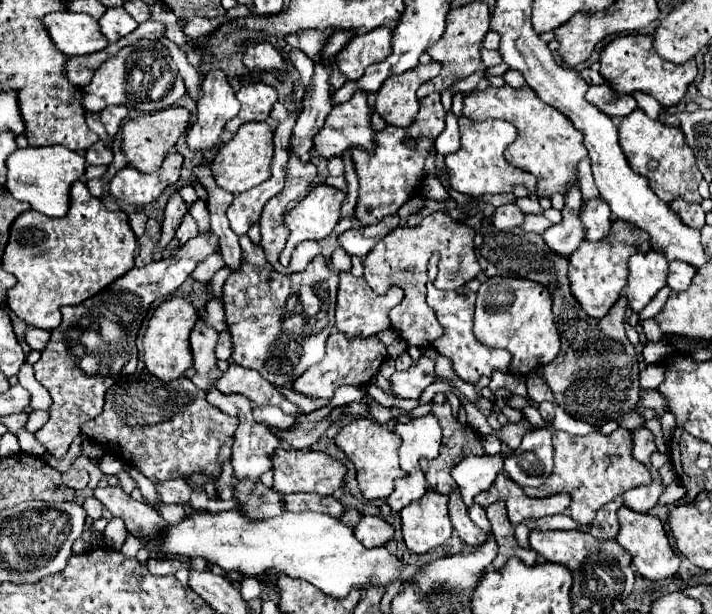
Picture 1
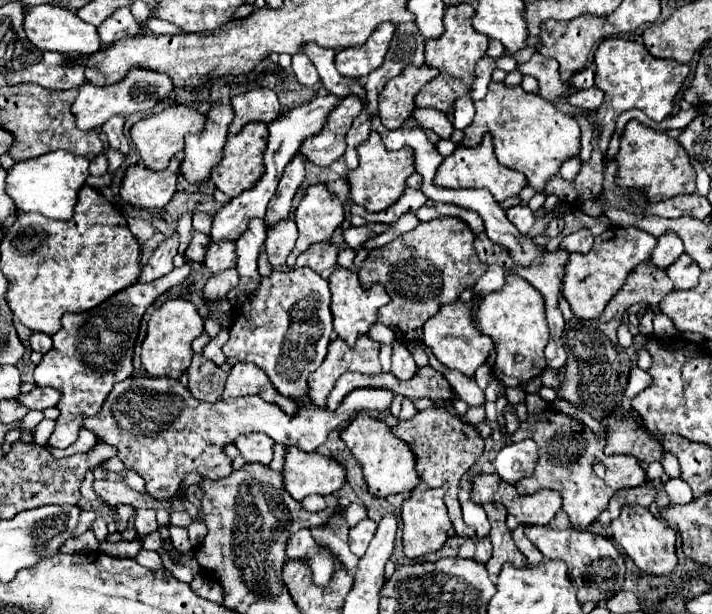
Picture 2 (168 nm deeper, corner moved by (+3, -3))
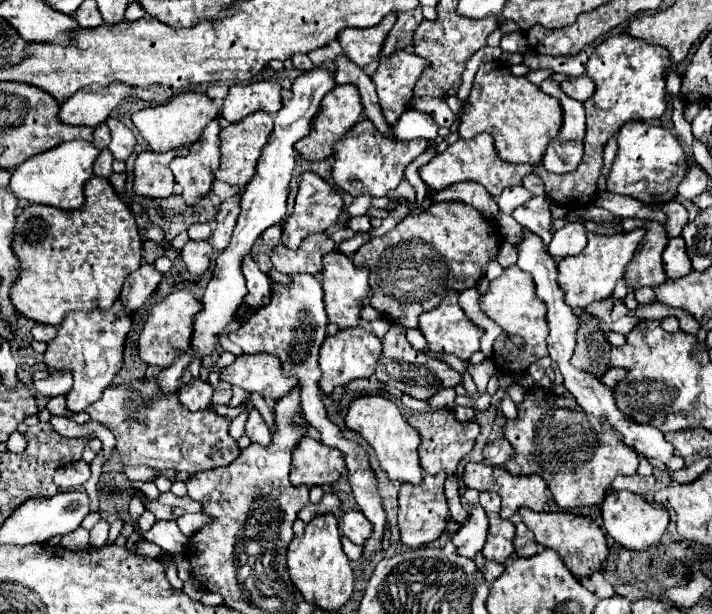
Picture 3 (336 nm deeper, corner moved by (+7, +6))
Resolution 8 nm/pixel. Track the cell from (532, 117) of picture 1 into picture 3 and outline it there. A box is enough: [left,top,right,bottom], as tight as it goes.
[458,61,562,165]

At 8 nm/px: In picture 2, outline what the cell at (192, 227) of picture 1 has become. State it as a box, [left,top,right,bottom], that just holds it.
[184,230,210,262]

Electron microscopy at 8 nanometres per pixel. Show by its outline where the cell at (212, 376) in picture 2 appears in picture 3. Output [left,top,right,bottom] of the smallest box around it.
[178,379,212,411]

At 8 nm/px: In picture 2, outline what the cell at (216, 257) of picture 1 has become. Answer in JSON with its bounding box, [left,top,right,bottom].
[204,242,236,274]

